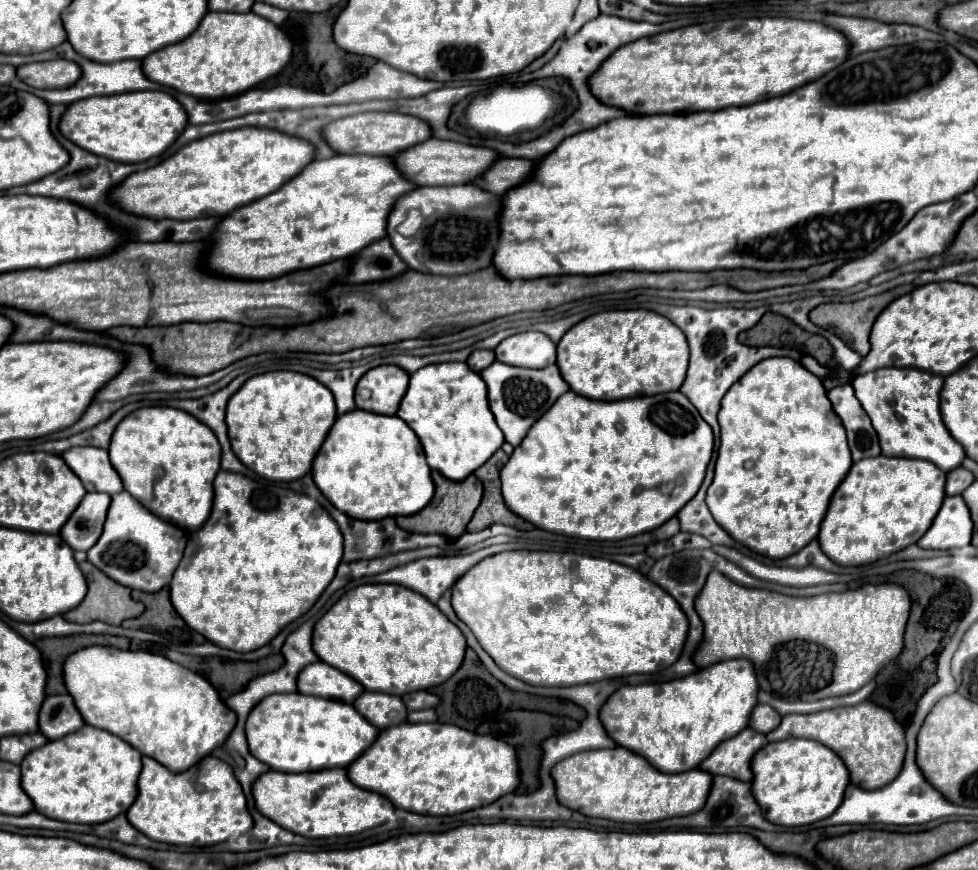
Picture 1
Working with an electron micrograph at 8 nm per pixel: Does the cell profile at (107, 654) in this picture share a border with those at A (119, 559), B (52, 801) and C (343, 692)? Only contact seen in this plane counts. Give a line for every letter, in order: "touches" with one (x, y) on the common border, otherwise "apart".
A: apart
B: touches (116, 735)
C: apart

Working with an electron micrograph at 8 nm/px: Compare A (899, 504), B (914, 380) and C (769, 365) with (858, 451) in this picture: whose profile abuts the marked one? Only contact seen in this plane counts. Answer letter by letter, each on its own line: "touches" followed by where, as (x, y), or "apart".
A: touches (866, 458)
B: touches (869, 419)
C: touches (842, 426)

